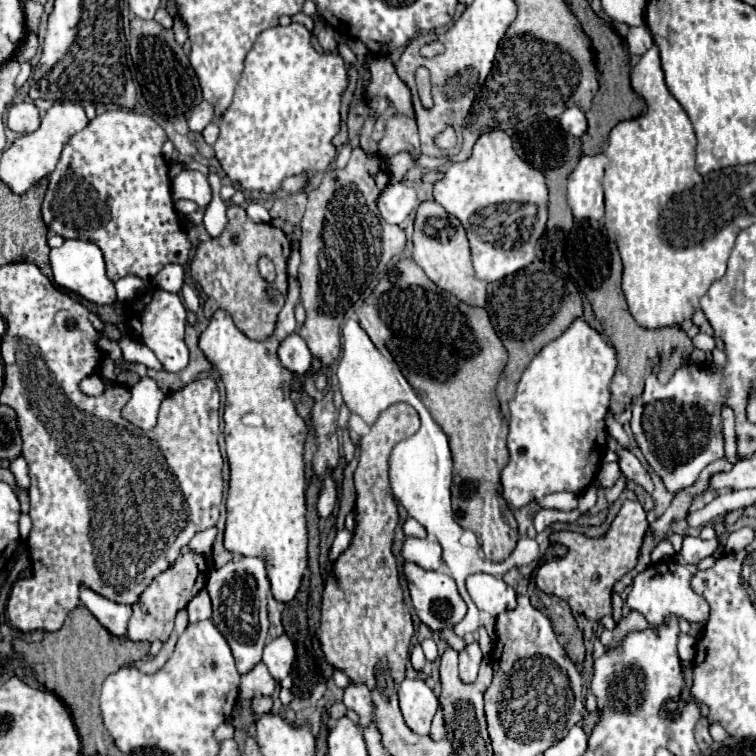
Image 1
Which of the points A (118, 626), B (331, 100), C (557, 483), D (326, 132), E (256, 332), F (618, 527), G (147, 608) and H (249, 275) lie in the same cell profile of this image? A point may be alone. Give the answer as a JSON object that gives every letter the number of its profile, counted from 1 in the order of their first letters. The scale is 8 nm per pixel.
{"A":1,"B":2,"C":3,"D":2,"E":4,"F":5,"G":6,"H":4}

